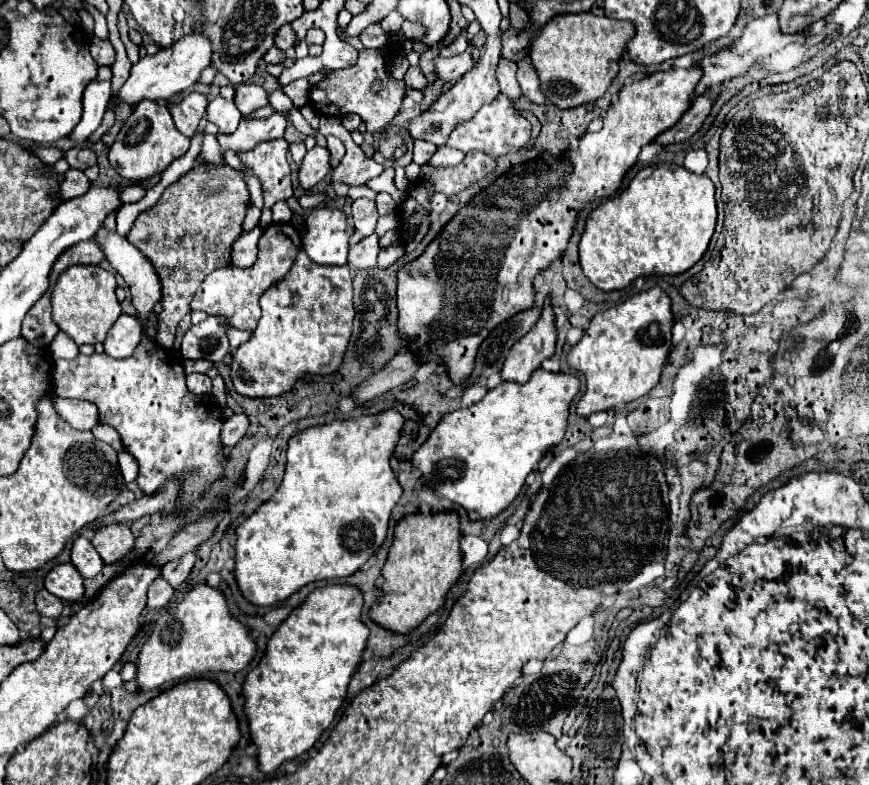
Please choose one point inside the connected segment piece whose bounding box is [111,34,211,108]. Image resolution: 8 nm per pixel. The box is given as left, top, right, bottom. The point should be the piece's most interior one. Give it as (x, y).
(172, 70)

